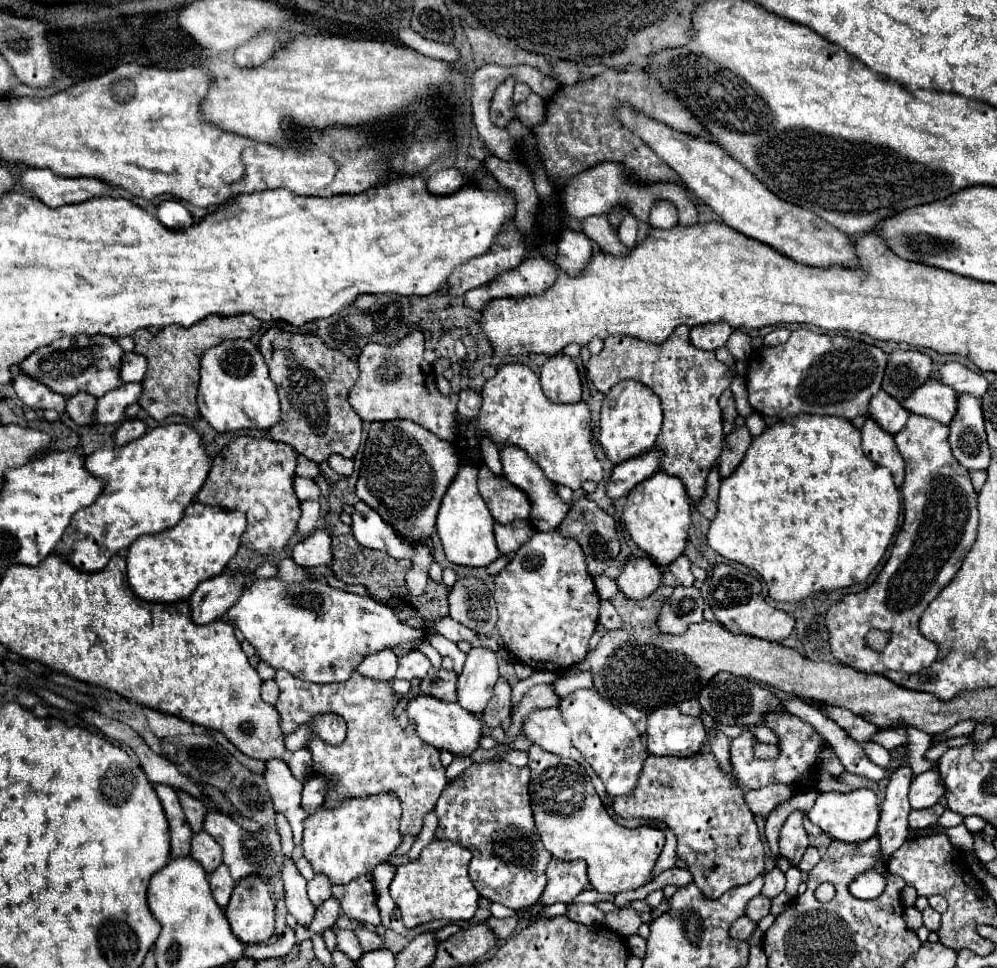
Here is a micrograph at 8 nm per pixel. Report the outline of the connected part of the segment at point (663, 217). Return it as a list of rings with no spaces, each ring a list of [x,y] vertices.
[[[656,201],[652,205],[648,223],[650,223],[650,227],[656,227],[656,229],[672,229],[678,223],[676,207],[668,201]]]

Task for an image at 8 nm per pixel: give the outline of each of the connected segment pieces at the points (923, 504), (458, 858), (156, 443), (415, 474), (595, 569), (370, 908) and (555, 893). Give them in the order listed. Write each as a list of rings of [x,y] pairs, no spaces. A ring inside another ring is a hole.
[[[910,413],[904,429],[894,435],[906,461],[906,475],[902,483],[904,521],[890,559],[868,589],[844,595],[826,613],[832,655],[858,671],[918,673],[938,657],[938,645],[920,633],[918,621],[924,609],[960,569],[966,553],[974,545],[978,529],[978,495],[968,471],[952,455],[948,435],[950,429],[940,421],[914,413]],[[870,629],[890,633],[884,651],[878,653],[864,645],[864,635]]]
[[[434,839],[416,861],[398,867],[390,883],[390,895],[408,929],[434,919],[466,921],[474,917],[474,911],[478,909],[478,891],[474,889],[474,883],[468,875],[470,859],[472,853],[466,847],[452,841]]]
[[[170,423],[164,427],[156,427],[128,445],[94,451],[86,457],[86,469],[96,477],[106,479],[104,491],[88,509],[76,511],[72,523],[68,525],[68,531],[64,533],[64,539],[60,539],[60,543],[56,545],[56,553],[80,571],[92,573],[104,569],[108,559],[128,549],[136,537],[146,533],[160,533],[164,529],[174,527],[182,519],[184,509],[196,499],[200,487],[208,477],[210,467],[212,459],[204,447],[202,435],[186,423]]]
[[[374,421],[368,431],[356,495],[410,541],[430,539],[440,501],[458,473],[454,447],[408,421]]]
[[[586,497],[578,499],[578,501],[570,507],[570,511],[568,511],[568,515],[564,517],[564,521],[560,523],[558,531],[560,531],[562,535],[566,535],[566,537],[570,537],[570,539],[574,537],[574,539],[578,541],[578,545],[582,547],[584,557],[586,557],[588,573],[590,573],[592,577],[602,575],[604,569],[610,567],[610,563],[612,563],[612,561],[618,557],[618,553],[620,553],[620,541],[618,541],[618,533],[616,533],[616,521],[614,521],[614,517],[610,517],[608,513],[604,513],[596,503],[588,501]]]
[[[372,875],[356,877],[348,885],[334,885],[332,897],[340,901],[342,913],[346,913],[350,919],[372,925],[380,923],[380,909],[376,903],[378,899],[376,899]]]
[[[552,859],[546,867],[546,877],[548,885],[540,897],[542,905],[572,903],[572,899],[588,887],[584,861]]]

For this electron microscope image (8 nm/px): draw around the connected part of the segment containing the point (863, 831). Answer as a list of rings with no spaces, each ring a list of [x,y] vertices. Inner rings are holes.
[[[854,789],[850,793],[836,793],[836,791],[820,793],[814,807],[806,815],[814,825],[818,825],[832,839],[854,843],[854,841],[870,839],[870,835],[876,833],[880,809],[878,809],[878,799],[876,799],[874,791],[870,791],[870,789]]]

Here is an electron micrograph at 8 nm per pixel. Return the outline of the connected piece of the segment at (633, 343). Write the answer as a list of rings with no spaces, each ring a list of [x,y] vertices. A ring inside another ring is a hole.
[[[688,325],[676,327],[672,335],[660,345],[612,335],[604,339],[604,349],[590,357],[588,375],[596,389],[602,393],[608,393],[618,381],[634,379],[650,387],[662,399],[664,427],[656,443],[664,451],[660,469],[678,477],[686,485],[692,501],[700,499],[704,493],[706,475],[712,469],[712,463],[718,461],[724,443],[718,397],[724,389],[730,387],[732,381],[732,373],[716,359],[714,351],[692,347]]]

